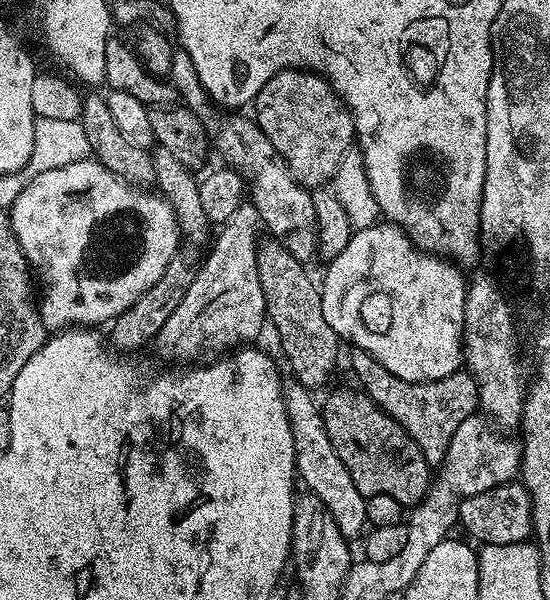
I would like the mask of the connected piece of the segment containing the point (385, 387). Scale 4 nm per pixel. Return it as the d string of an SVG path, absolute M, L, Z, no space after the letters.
M354 352L353 369L362 381L364 392L388 417L393 417L419 443L430 467L444 466L449 451L451 435L455 435L463 419L478 412L477 381L468 371L458 371L438 381L408 381L391 375L383 363L369 353Z

